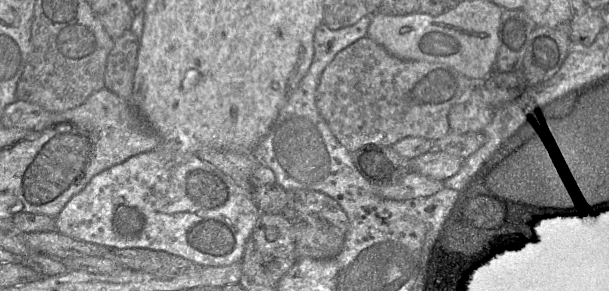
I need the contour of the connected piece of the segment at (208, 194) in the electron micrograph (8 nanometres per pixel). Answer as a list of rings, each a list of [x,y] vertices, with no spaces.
[[[162,149],[139,153],[95,175],[55,217],[56,230],[75,240],[114,249],[149,249],[182,257],[203,267],[240,262],[245,243],[261,211],[251,197],[216,167],[195,153]]]

